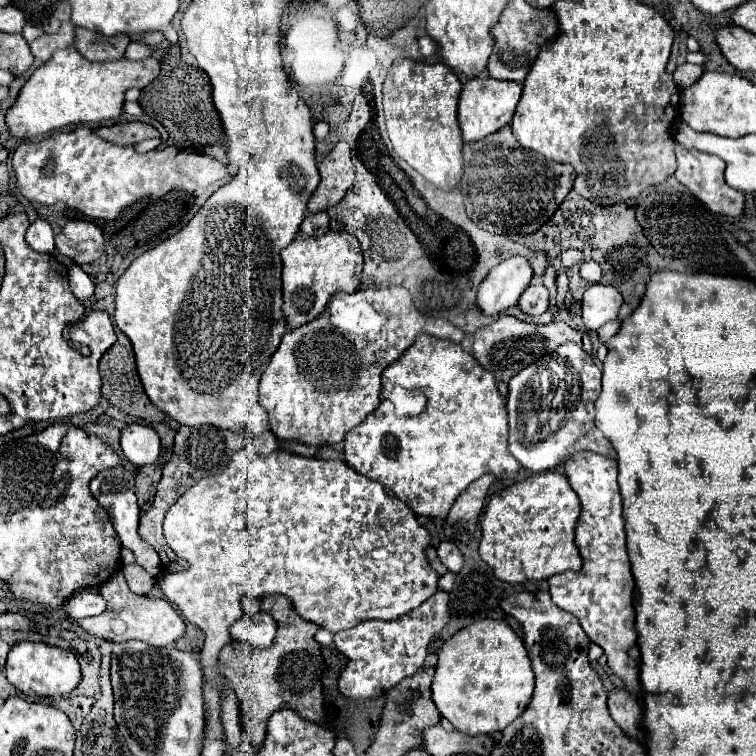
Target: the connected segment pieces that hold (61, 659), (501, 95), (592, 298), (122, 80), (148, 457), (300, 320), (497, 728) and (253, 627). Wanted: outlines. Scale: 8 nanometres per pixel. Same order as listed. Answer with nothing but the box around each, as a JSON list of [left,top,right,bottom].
[[5,642,81,698],[459,76,523,142],[583,284,623,330],[5,46,159,138],[121,422,161,468],[281,230,363,328],[431,620,533,736],[233,612,277,648]]

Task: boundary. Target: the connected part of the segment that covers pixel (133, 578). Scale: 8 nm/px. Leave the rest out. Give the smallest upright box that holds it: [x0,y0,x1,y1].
[123,564,155,594]

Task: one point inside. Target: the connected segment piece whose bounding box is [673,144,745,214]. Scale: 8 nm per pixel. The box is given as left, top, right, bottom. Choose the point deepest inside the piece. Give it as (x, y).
(702, 173)

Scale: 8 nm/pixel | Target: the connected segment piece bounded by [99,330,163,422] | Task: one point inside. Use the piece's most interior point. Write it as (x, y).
(121, 386)

